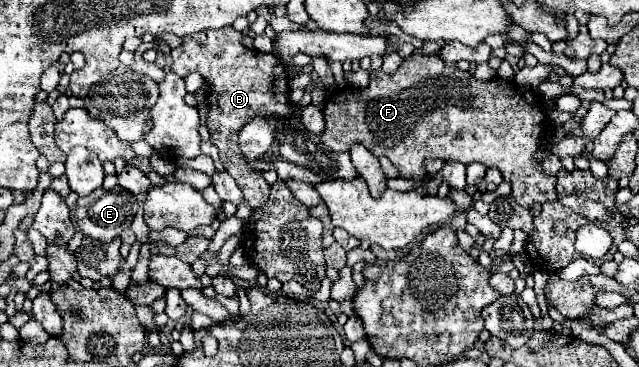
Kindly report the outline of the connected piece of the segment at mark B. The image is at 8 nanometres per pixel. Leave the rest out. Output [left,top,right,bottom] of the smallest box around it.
[172,26,294,210]

